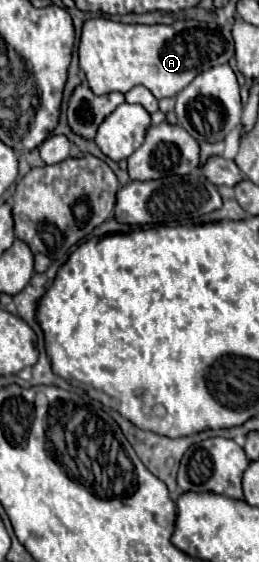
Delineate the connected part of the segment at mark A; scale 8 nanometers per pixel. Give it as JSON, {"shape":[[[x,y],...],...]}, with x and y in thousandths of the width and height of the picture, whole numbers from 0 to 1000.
{"shape":[[[344,32],[320,43],[313,75],[305,75],[305,114],[328,128],[328,142],[344,146],[367,167],[421,167],[436,160],[490,164],[514,153],[568,153],[606,178],[683,171],[761,132],[876,114],[907,100],[900,64],[892,53],[853,50],[815,39],[761,39],[761,36],[691,36],[668,43],[467,43],[421,32]]]}

